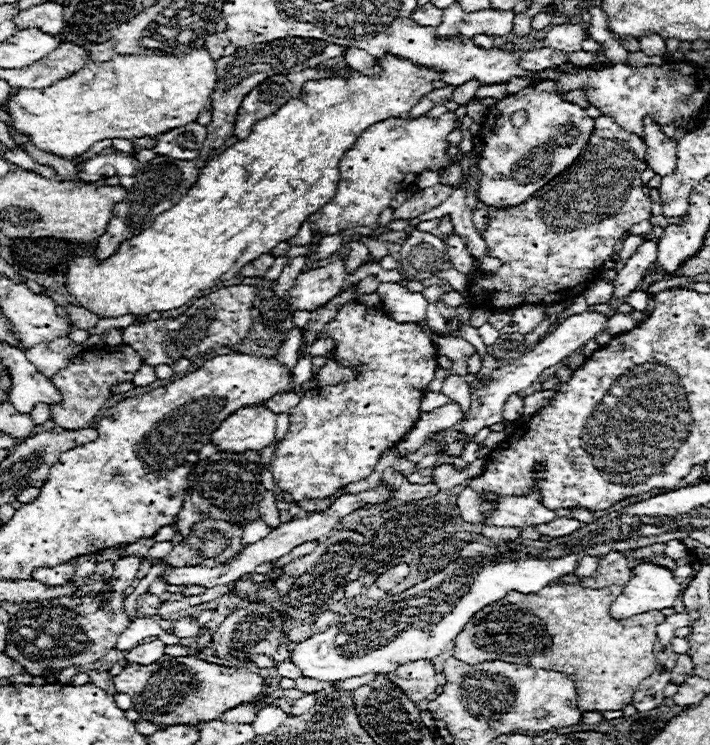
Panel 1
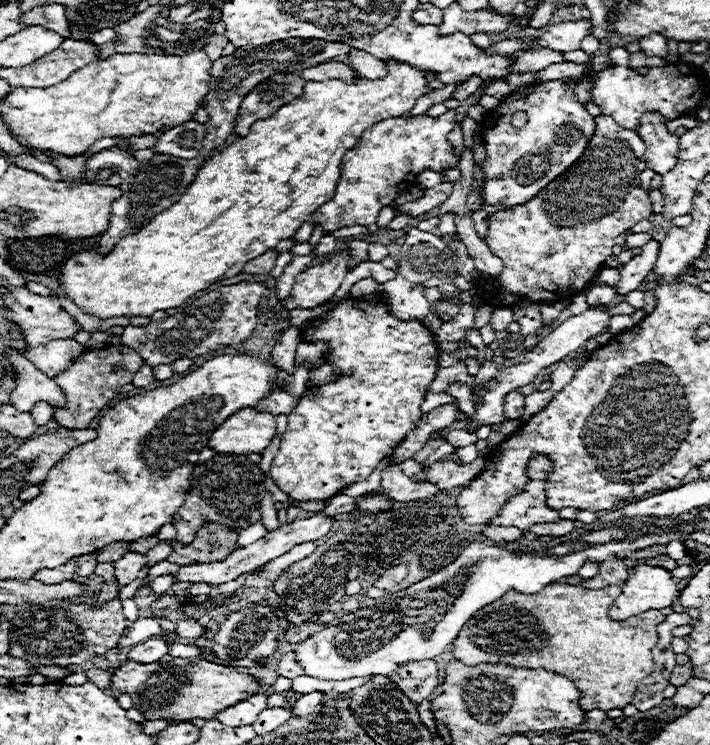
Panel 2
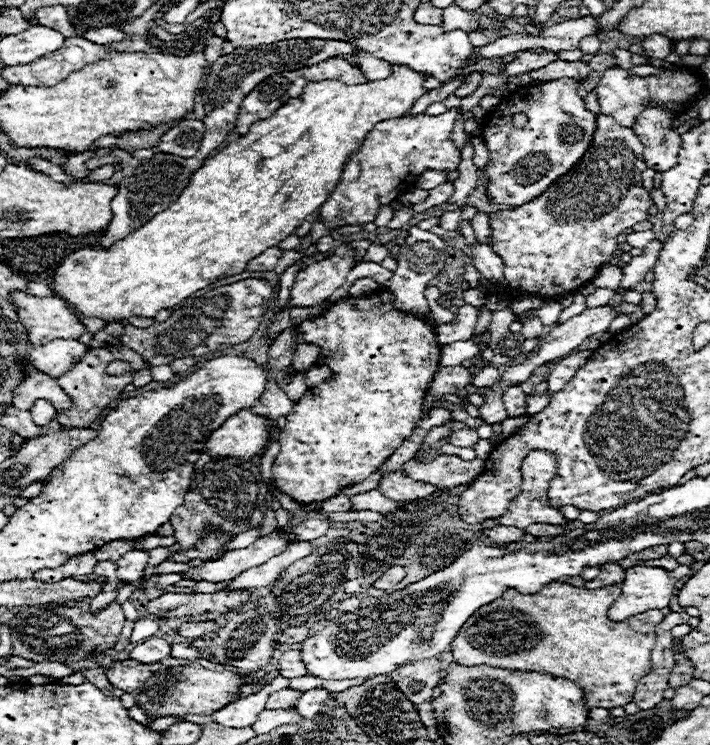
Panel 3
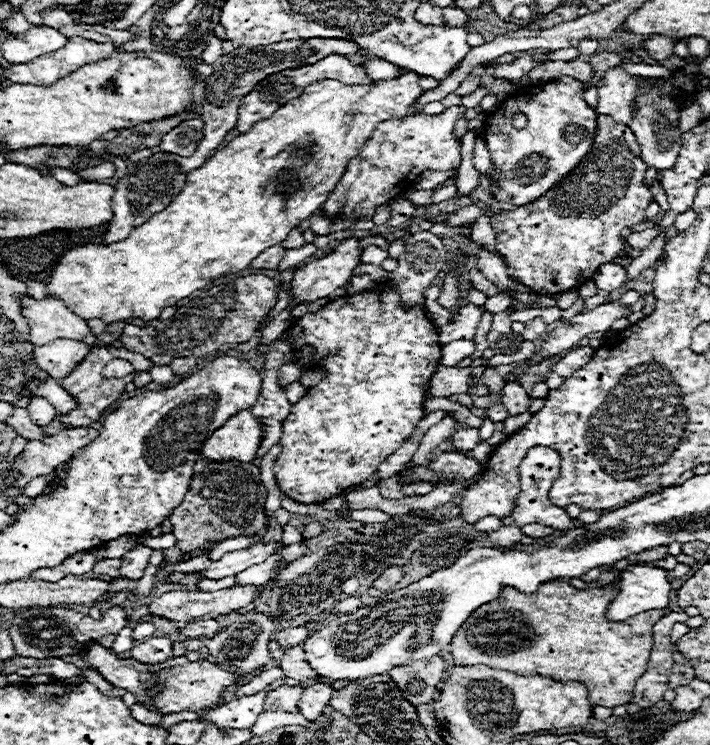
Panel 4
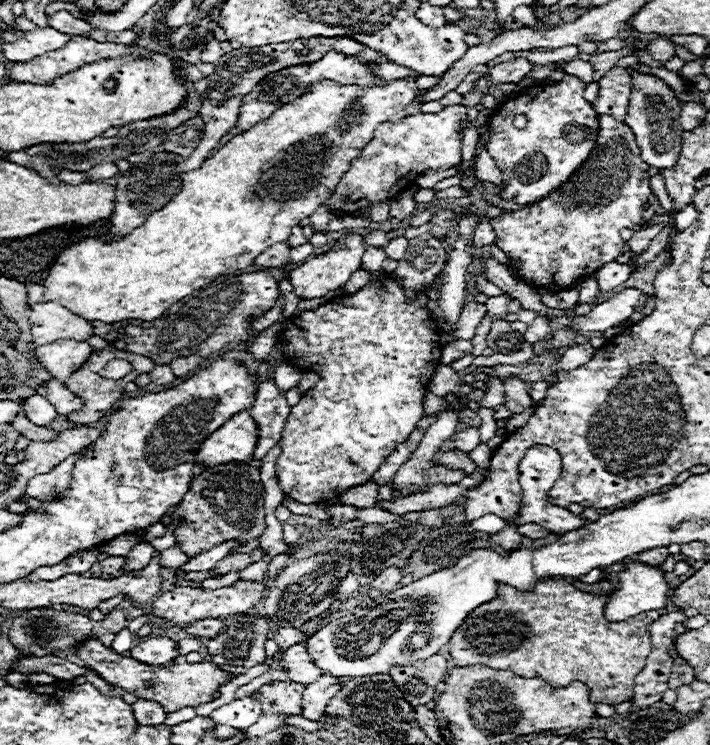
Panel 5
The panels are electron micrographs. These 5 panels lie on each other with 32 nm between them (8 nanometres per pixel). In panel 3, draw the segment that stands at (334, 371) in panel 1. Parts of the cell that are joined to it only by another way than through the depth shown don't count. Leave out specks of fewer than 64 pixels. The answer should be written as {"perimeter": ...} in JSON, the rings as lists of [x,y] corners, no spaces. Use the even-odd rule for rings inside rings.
{"perimeter":[[[318,366],[306,372],[306,386],[318,386],[320,382],[324,382],[330,376],[330,370],[326,366]]]}

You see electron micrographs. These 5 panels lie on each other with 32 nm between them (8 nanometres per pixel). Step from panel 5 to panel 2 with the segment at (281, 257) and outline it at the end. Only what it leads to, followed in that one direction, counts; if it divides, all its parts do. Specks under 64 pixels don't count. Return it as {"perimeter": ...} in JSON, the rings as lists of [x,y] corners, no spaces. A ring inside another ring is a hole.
{"perimeter":[[[276,250],[264,252],[262,256],[258,256],[258,258],[250,260],[250,264],[246,264],[244,272],[250,272],[250,274],[266,274],[266,272],[270,272],[270,270],[274,268],[274,264],[276,264],[276,258],[278,258],[278,256],[280,256],[280,254],[278,254]]]}

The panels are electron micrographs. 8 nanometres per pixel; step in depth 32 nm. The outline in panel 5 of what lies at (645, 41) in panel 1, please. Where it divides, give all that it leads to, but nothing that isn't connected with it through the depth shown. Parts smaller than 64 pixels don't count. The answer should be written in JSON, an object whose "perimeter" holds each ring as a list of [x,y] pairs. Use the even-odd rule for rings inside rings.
{"perimeter":[[[658,38],[658,40],[648,42],[648,52],[650,52],[656,60],[660,60],[660,62],[664,64],[664,62],[668,62],[670,58],[676,56],[676,46],[674,46],[668,38]]]}

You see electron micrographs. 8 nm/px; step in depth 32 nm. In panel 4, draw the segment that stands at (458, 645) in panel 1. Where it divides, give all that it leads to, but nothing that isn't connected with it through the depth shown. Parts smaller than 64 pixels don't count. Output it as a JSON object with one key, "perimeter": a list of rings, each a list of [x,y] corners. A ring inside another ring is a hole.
{"perimeter":[[[548,580],[538,586],[538,592],[524,594],[514,588],[502,588],[502,596],[474,610],[462,628],[454,634],[454,640],[448,644],[448,652],[452,654],[454,664],[458,666],[476,666],[486,664],[492,668],[502,668],[510,672],[518,672],[522,676],[550,676],[550,680],[558,682],[582,682],[588,688],[592,706],[620,706],[632,702],[632,692],[636,686],[636,678],[644,674],[648,656],[652,650],[652,626],[662,618],[662,612],[642,612],[624,622],[606,620],[606,608],[616,596],[614,588],[598,588],[598,590],[578,590],[564,580]]]}

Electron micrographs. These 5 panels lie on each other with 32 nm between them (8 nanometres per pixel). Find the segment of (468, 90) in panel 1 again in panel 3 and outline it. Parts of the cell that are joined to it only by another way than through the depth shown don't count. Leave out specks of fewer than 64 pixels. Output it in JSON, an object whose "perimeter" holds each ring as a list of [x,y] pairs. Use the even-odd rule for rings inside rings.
{"perimeter":[[[472,72],[470,76],[466,76],[466,80],[458,86],[458,90],[454,92],[458,98],[464,98],[464,96],[470,96],[478,86],[480,86],[480,80],[482,80],[482,74],[480,72]]]}

